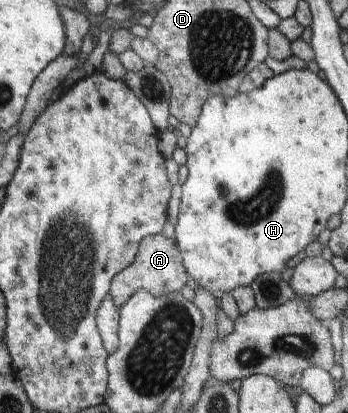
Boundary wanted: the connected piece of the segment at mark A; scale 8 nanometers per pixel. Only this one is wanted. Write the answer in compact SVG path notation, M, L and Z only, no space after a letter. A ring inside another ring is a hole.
M162 234L149 235L138 244L134 262L113 279L109 297L116 307L122 307L138 290L146 290L154 297L168 296L168 294L180 292L188 279L180 250L175 242Z

